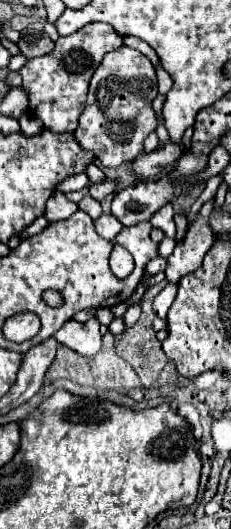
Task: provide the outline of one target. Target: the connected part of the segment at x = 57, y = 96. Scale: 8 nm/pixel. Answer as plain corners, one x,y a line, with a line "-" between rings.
93,22
77,30
75,34
61,36
55,42
53,52
27,60
27,64
19,70
19,74
23,78
21,88
29,96
29,112
41,118
45,128
55,134
73,132
77,128
79,114
85,108
87,88
89,88
89,80
95,68
101,64
107,52
121,48
121,46
123,46
121,34
117,34
105,22

